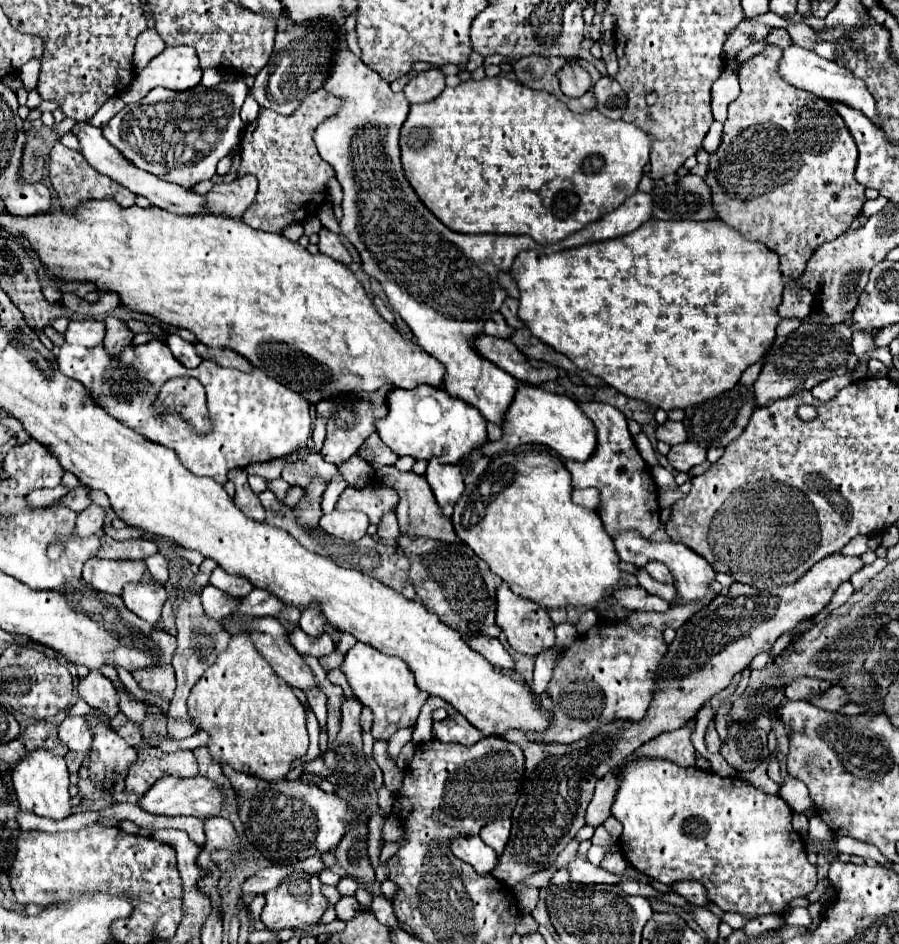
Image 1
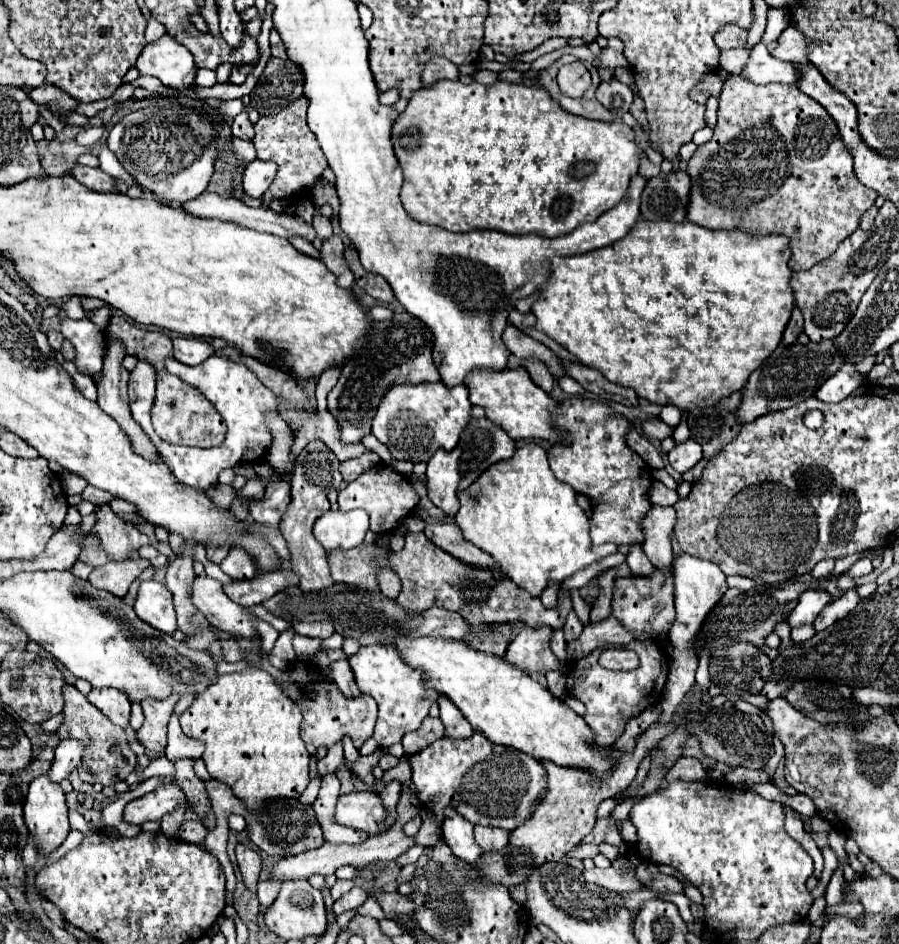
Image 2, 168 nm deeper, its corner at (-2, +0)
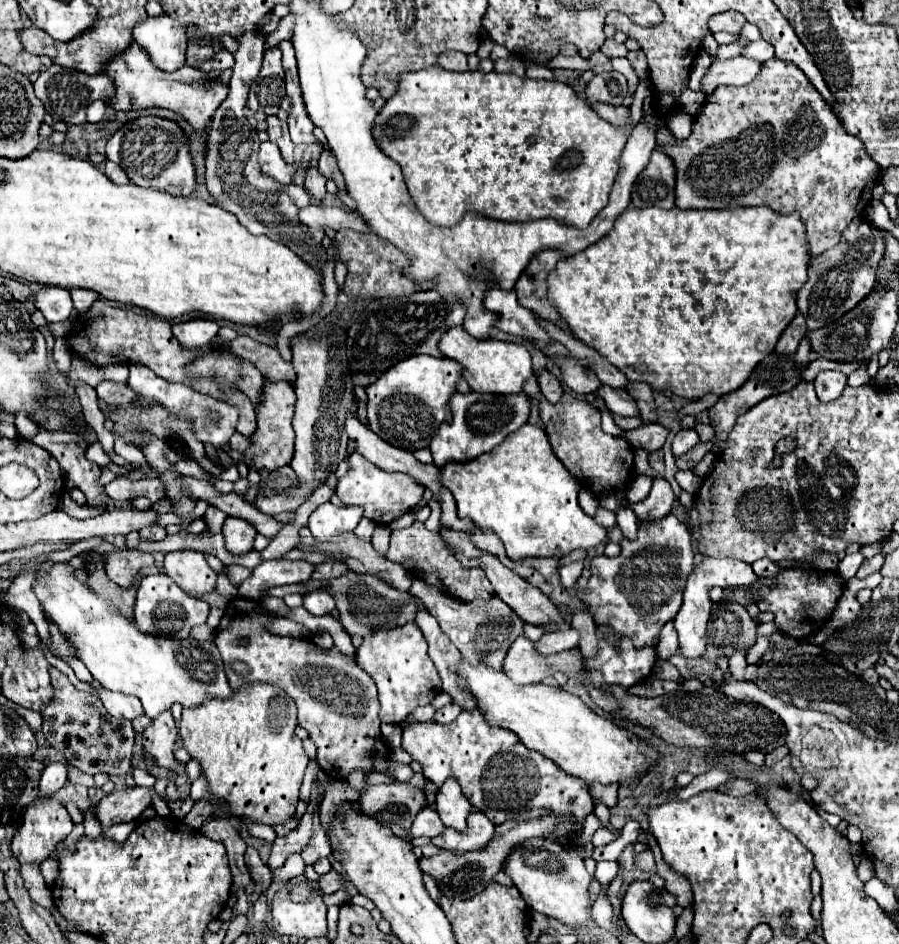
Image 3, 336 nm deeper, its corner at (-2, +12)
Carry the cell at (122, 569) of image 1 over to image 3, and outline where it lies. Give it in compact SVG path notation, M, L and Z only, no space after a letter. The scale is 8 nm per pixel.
M124 549L106 555L106 575L120 587L130 587L142 567L154 565L154 557L144 551Z

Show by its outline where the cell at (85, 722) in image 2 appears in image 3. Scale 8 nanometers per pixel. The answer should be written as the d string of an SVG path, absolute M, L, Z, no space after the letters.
M50 667L50 683L54 687L54 697L40 709L44 719L42 733L46 741L56 751L60 751L70 765L78 767L84 773L90 775L106 773L110 777L130 773L132 747L134 747L132 723L126 719L114 719L104 709L100 699L92 697L86 691L76 689L68 681L68 677L54 667Z

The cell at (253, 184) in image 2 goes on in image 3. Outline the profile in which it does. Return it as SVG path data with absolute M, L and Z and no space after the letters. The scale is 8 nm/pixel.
M266 141L260 145L260 153L258 153L258 161L262 171L266 171L266 175L278 179L280 183L292 183L294 173L300 167L308 167L310 163L286 163L278 151L278 145L272 141Z

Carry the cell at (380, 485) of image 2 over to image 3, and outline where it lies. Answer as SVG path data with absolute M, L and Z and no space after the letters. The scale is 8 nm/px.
M352 453L350 455L350 469L344 477L338 479L338 489L336 495L340 497L342 503L346 505L358 505L364 509L364 517L372 519L376 525L388 525L390 521L398 519L400 515L412 511L416 503L422 499L424 487L418 487L414 479L408 475L398 475L398 473L386 473L368 459L362 459L362 455Z

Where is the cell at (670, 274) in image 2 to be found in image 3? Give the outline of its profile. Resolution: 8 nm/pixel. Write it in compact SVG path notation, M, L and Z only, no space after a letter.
M628 207L616 221L608 235L598 243L586 247L584 251L564 257L556 263L556 269L548 275L550 299L562 311L562 317L570 325L570 331L588 347L596 349L606 357L614 367L618 367L630 381L644 381L652 389L672 391L678 397L700 399L706 393L726 395L736 391L746 383L754 367L774 351L776 341L782 331L796 317L796 293L806 283L808 263L810 263L810 245L806 243L806 227L800 221L798 213L780 215L770 207L738 207L738 209L660 209L660 207Z

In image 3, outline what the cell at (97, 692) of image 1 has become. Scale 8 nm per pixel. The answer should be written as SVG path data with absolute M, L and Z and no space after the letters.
M98 689L100 699L106 707L106 711L114 717L124 717L124 719L136 719L140 715L144 715L142 703L134 697L134 695L124 695L124 693L112 693L106 689Z

